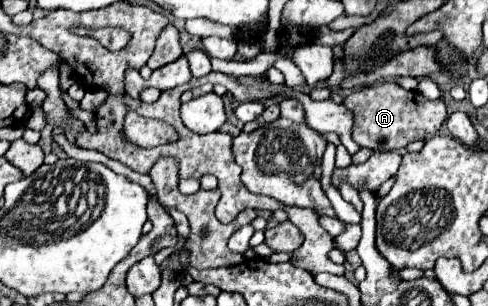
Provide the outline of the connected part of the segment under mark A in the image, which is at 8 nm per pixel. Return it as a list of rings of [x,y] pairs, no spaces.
[[[383,82],[351,92],[345,106],[353,112],[353,140],[369,150],[401,150],[413,140],[433,136],[447,118],[443,100],[427,100],[419,92],[407,92],[395,82]]]

